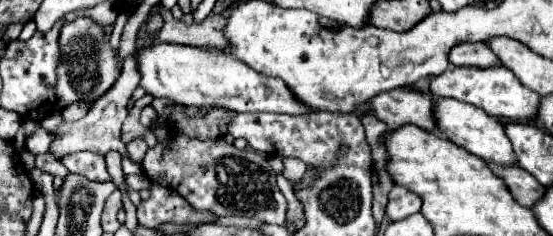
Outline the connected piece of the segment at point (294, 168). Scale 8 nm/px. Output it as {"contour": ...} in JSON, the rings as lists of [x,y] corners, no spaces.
{"contour":[[[283,156],[283,164],[285,164],[283,176],[285,176],[287,180],[291,180],[293,184],[295,184],[295,180],[297,180],[301,174],[305,174],[305,170],[307,170],[307,164],[303,164],[299,158],[285,158],[285,156]]]}

